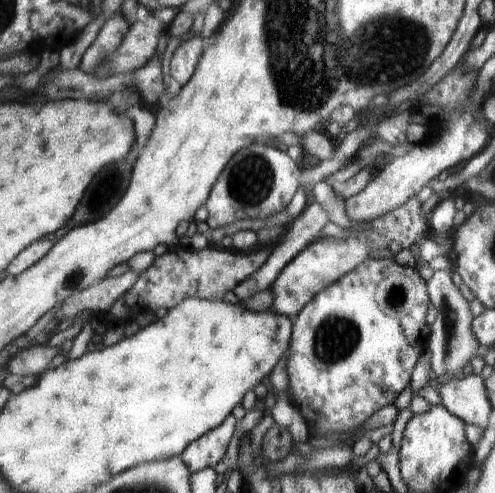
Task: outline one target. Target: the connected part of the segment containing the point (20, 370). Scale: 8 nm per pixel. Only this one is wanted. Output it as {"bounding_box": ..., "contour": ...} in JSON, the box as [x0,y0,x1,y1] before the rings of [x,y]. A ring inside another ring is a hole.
{"bounding_box":[9,345,61,376],"contour":[[[36,345],[16,352],[9,361],[9,374],[30,376],[44,373],[54,356],[61,353],[58,346]]]}

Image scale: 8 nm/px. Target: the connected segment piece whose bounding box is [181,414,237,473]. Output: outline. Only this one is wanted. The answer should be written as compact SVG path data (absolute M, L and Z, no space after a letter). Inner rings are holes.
M230 414L222 424L192 441L182 452L181 458L190 472L214 468L226 454L228 444L236 430L237 418Z

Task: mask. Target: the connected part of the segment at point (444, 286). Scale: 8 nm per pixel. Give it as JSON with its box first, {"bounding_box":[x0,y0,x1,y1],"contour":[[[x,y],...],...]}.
{"bounding_box":[427,270,479,377],"contour":[[[445,270],[434,271],[433,276],[427,280],[427,291],[429,302],[436,310],[436,320],[430,325],[430,342],[427,342],[431,354],[431,370],[438,377],[456,374],[470,362],[478,350],[479,344],[472,332],[472,311],[468,300],[464,299],[458,287],[452,283],[449,272]]]}

